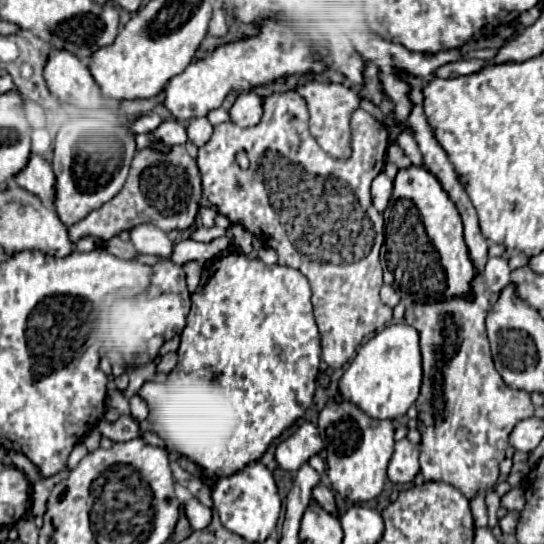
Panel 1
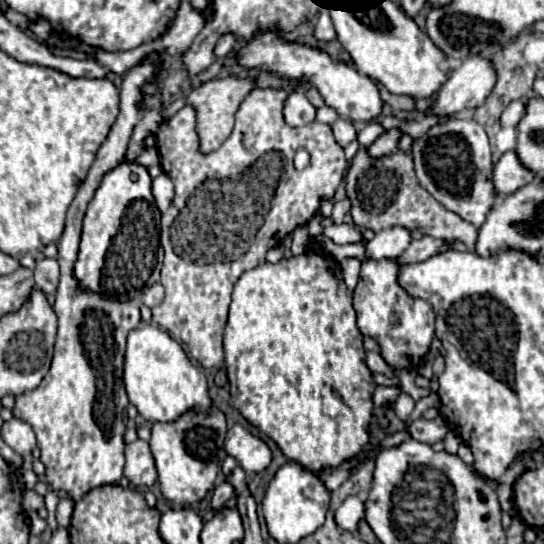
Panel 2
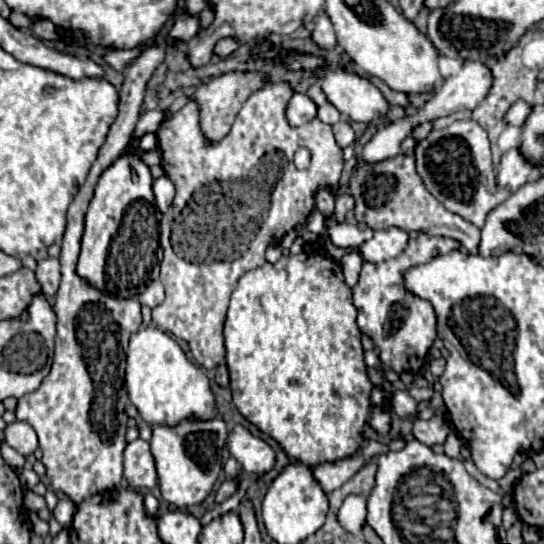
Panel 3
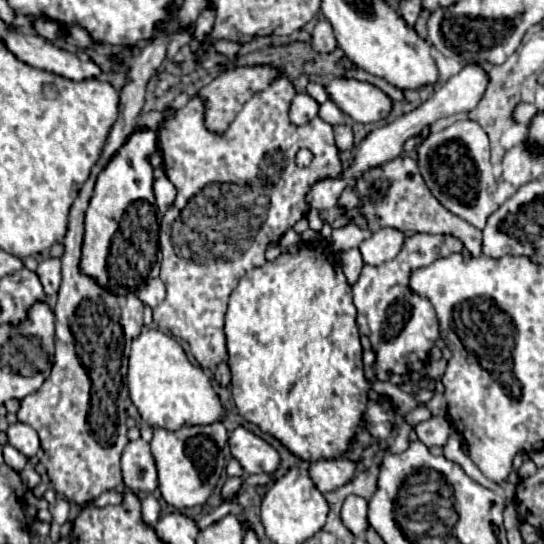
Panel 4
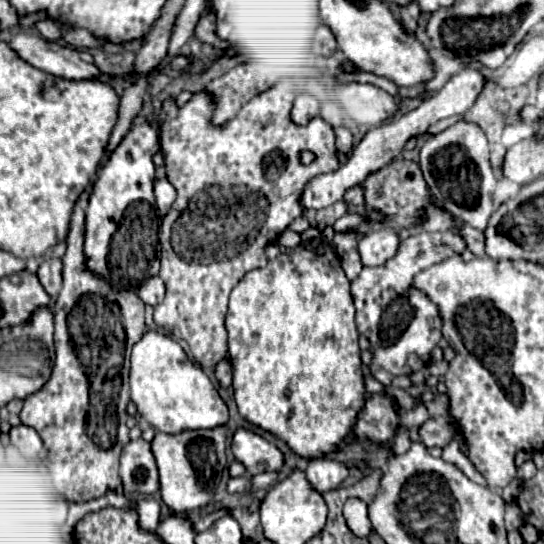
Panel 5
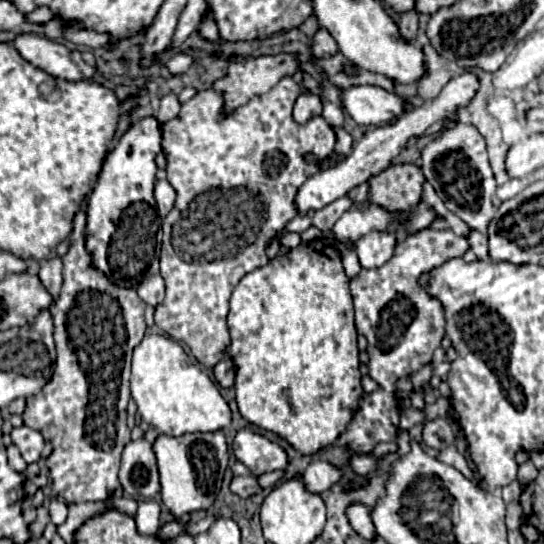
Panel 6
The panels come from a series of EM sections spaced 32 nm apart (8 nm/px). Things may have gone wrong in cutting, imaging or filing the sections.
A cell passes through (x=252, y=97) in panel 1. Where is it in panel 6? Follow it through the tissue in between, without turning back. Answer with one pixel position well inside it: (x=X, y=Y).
(x=309, y=106)

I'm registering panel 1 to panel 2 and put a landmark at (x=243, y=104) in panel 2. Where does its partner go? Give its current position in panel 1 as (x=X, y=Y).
(x=300, y=104)

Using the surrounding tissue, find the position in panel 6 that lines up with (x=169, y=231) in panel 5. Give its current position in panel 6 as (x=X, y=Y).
(x=169, y=231)

